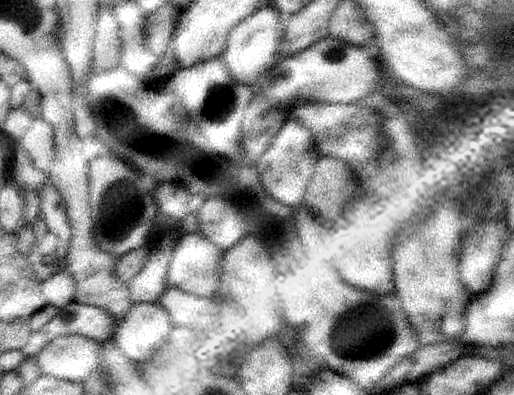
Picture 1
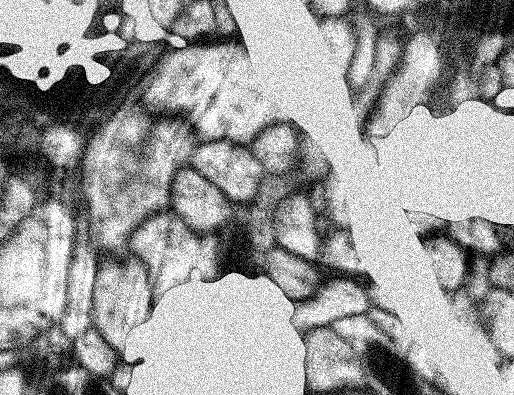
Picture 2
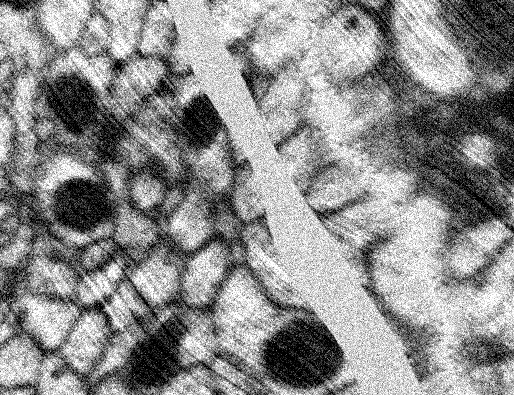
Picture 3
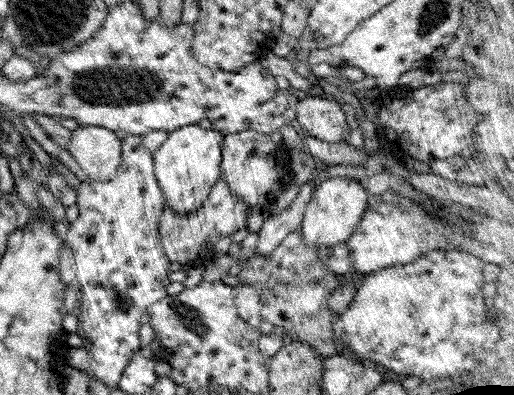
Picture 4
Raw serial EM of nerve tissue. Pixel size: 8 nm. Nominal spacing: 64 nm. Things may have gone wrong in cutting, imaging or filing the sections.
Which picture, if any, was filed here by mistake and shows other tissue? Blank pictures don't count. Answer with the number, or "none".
4

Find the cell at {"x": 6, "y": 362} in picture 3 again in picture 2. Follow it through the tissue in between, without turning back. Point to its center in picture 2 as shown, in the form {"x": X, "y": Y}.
{"x": 513, "y": 328}

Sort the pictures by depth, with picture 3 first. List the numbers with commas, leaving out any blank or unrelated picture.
3, 1, 2

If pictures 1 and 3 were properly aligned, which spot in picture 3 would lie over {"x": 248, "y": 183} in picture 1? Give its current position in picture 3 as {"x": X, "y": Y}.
{"x": 218, "y": 198}

